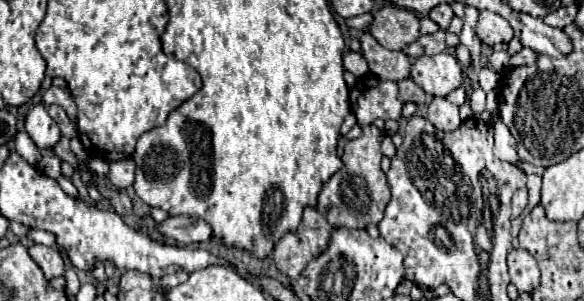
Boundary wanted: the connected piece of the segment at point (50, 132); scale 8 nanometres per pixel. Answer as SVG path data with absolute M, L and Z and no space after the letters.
M34 105L26 115L26 133L32 137L36 147L40 151L54 149L54 145L60 141L62 133L58 129L58 123L48 115L44 105Z

